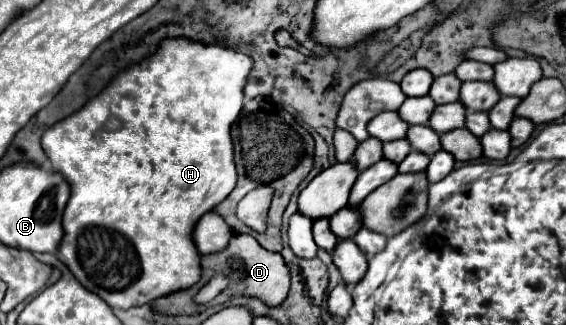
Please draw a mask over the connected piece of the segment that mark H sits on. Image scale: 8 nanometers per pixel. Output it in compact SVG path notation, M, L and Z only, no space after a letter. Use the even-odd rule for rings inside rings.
M165 39L165 41L161 41L157 53L153 53L149 59L121 71L83 109L79 109L77 113L73 113L67 119L55 123L53 127L49 127L43 133L41 145L43 145L47 159L51 161L53 171L61 173L71 187L71 197L69 197L69 203L63 213L65 235L59 245L57 257L71 269L71 273L77 277L77 281L85 289L99 295L107 305L119 307L119 309L147 305L147 303L155 301L157 297L163 297L163 295L169 295L169 293L175 293L181 289L189 289L201 279L201 253L197 251L197 247L193 247L193 239L189 239L189 231L193 231L193 223L201 215L215 209L235 189L237 169L235 169L235 161L233 161L233 145L231 145L229 131L231 131L231 123L237 119L237 115L243 109L243 85L245 85L245 79L247 79L251 67L253 67L253 61L247 55L227 49L227 47L203 45L203 43L195 43L189 39ZM111 117L117 117L121 121L121 127L115 131L105 129L105 123Z

